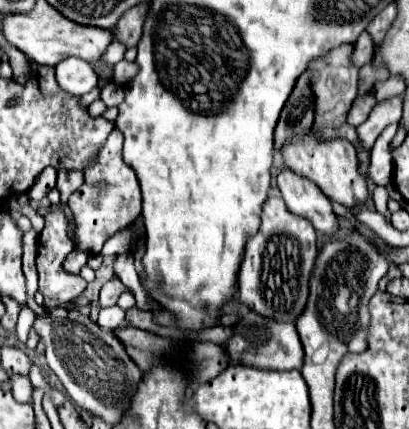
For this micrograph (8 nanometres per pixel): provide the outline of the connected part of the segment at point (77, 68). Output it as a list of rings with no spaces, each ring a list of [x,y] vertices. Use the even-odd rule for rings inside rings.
[[[75,57],[61,61],[55,69],[57,69],[57,83],[71,95],[85,95],[97,85],[97,75],[93,67]]]

